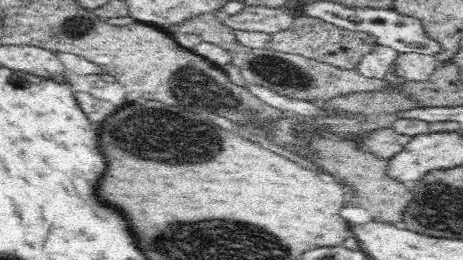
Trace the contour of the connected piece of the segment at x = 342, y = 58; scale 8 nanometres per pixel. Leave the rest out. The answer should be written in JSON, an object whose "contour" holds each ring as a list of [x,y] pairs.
{"contour":[[[298,17],[294,18],[288,29],[283,32],[273,33],[273,40],[271,40],[269,48],[283,53],[315,59],[338,68],[356,70],[362,56],[373,52],[377,45],[374,36],[367,32],[347,30],[316,17]]]}

